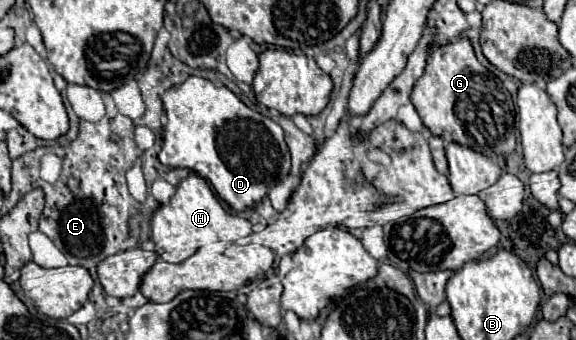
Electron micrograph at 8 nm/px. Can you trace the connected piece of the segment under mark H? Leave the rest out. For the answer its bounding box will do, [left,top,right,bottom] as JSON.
[152,173,252,263]

